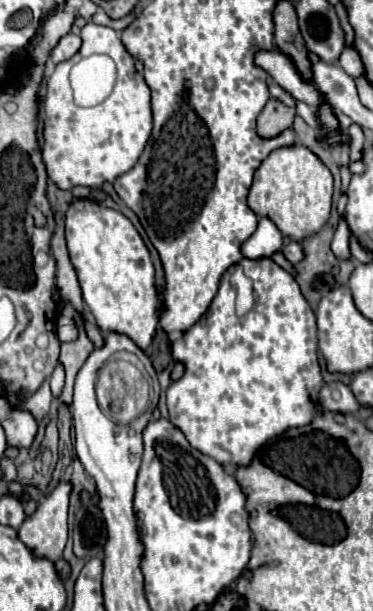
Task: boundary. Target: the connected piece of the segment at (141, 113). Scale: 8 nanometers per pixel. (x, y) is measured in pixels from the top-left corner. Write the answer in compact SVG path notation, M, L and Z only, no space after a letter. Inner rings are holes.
M88 22L80 36L82 48L70 60L56 66L48 80L48 92L44 98L42 158L48 166L50 180L62 190L72 190L74 186L100 188L104 182L114 182L118 174L124 174L130 166L134 166L152 132L150 88L136 72L134 58L124 48L120 34L108 26ZM90 54L108 54L118 64L118 82L114 92L102 104L82 108L72 100L68 72L82 56Z

